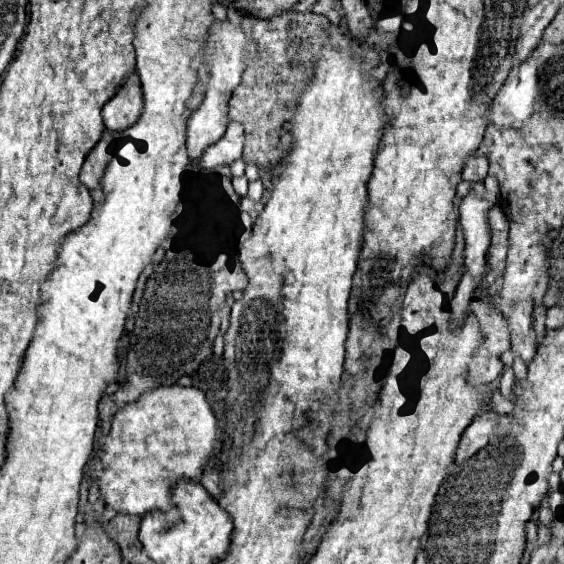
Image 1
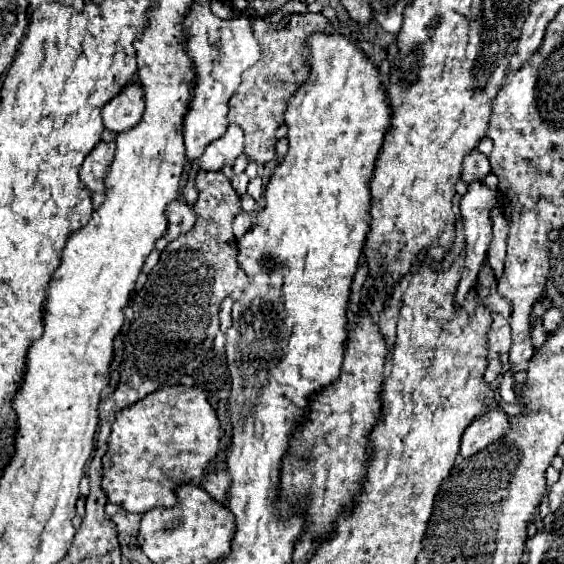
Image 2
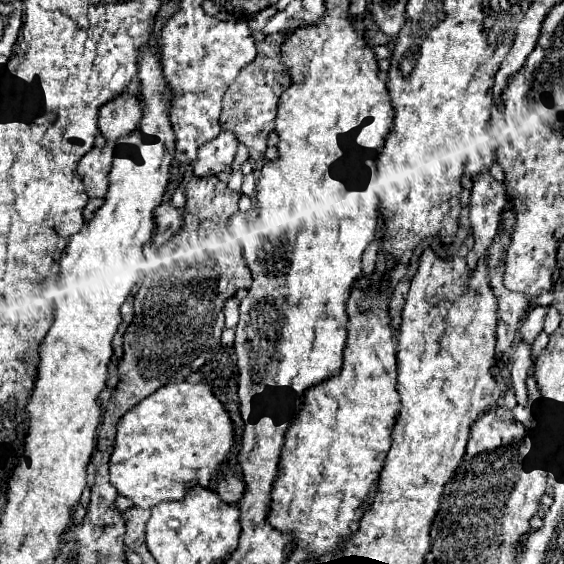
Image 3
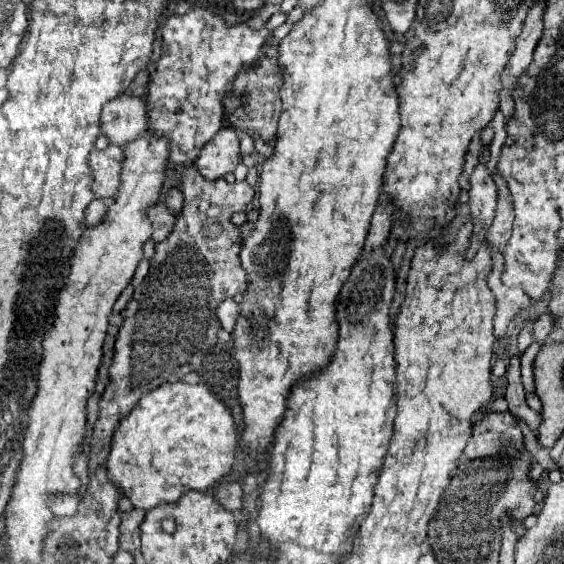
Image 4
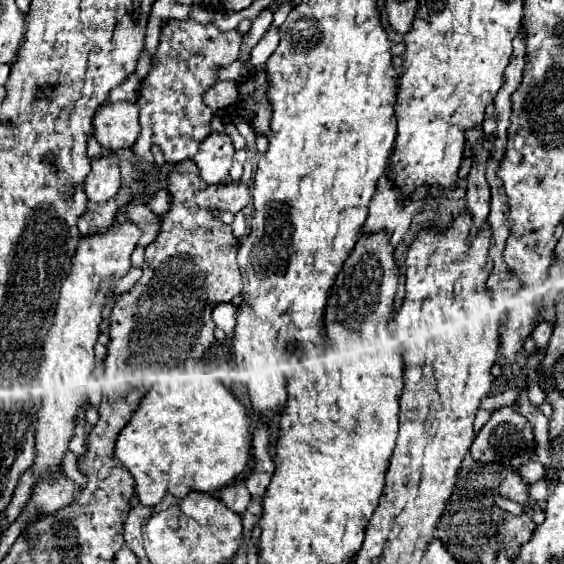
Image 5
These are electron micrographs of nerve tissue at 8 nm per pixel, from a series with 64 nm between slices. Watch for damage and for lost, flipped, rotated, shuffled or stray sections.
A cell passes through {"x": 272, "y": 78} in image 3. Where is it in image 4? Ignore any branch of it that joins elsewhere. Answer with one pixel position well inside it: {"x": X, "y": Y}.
{"x": 256, "y": 108}

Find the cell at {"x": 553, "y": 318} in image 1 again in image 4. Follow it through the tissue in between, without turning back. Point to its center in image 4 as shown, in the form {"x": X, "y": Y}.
{"x": 542, "y": 327}

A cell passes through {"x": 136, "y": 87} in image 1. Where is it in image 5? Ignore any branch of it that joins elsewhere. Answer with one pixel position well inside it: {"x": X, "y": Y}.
{"x": 117, "y": 126}

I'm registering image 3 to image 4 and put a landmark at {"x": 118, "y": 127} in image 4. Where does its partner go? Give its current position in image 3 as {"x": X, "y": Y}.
{"x": 113, "y": 129}

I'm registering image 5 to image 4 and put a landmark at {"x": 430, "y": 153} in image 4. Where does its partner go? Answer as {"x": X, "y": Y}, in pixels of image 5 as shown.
{"x": 425, "y": 154}

